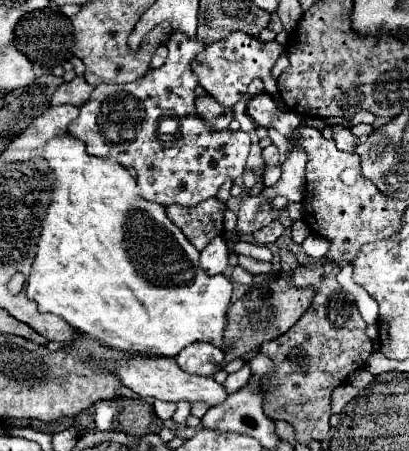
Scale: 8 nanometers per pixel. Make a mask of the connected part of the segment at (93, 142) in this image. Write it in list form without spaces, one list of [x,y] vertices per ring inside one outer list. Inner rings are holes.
[[[172,34],[166,46],[168,46],[168,58],[158,70],[150,70],[142,78],[130,84],[96,86],[90,100],[80,106],[80,114],[68,126],[68,130],[88,146],[86,148],[88,154],[100,158],[114,158],[122,166],[134,168],[142,198],[150,202],[158,202],[162,206],[170,206],[170,204],[198,206],[198,202],[216,196],[224,180],[228,178],[234,180],[244,172],[246,156],[250,150],[250,136],[242,130],[214,132],[196,116],[192,92],[198,86],[198,80],[192,74],[190,62],[204,48],[204,44],[200,44],[194,38],[186,38],[184,34]],[[164,120],[174,120],[176,128],[160,128]]]

